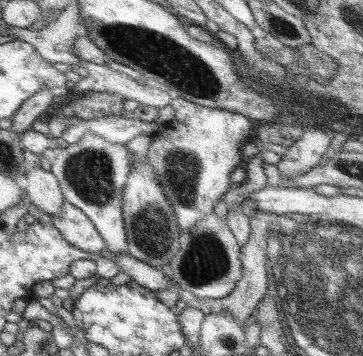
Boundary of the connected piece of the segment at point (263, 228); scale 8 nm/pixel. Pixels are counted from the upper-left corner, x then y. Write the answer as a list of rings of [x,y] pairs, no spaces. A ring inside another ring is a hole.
[[[256,212],[256,216],[254,218],[248,218],[248,226],[250,226],[250,238],[248,238],[248,242],[240,248],[240,262],[242,262],[242,276],[240,276],[240,280],[236,282],[236,286],[232,288],[232,292],[228,294],[228,296],[224,296],[224,298],[220,298],[220,300],[208,300],[208,298],[204,298],[202,302],[210,308],[210,312],[212,314],[226,314],[226,316],[230,316],[230,318],[234,318],[236,322],[238,322],[238,326],[240,328],[244,328],[248,322],[248,318],[252,316],[252,312],[254,312],[254,308],[258,306],[258,302],[266,296],[266,290],[268,290],[268,278],[266,278],[266,270],[264,270],[264,266],[266,266],[266,236],[276,228],[276,214],[266,214],[266,212]]]

